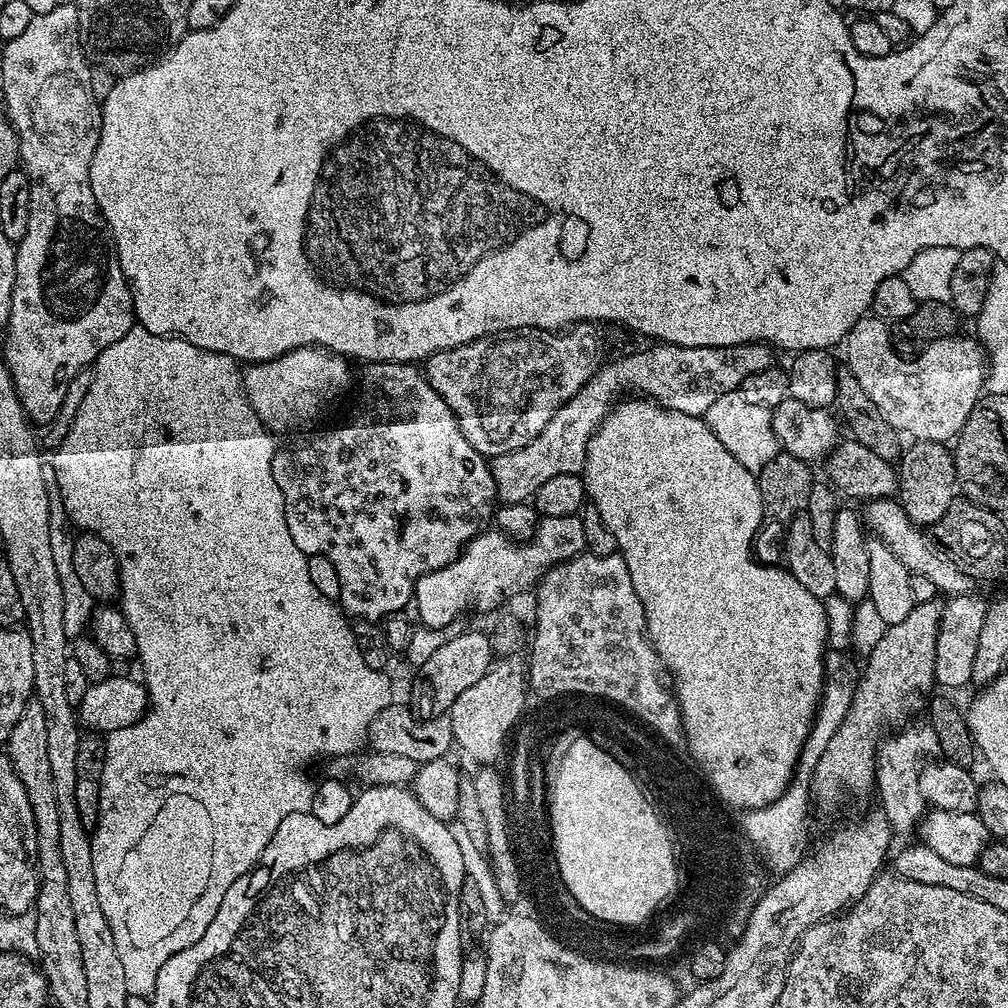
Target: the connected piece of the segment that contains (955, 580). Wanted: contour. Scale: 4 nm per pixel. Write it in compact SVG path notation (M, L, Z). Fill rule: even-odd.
M885 498L882 500L870 500L863 505L862 520L870 529L871 535L880 540L906 566L910 574L922 574L922 578L930 578L934 582L937 593L945 597L967 596L973 591L974 581L967 576L954 562L948 557L947 552L941 550L927 535L924 536L917 525L910 522L906 510L900 505L899 499ZM872 527L872 528L871 528Z

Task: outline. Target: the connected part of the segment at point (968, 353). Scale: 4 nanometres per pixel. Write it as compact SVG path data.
M865 318L846 337L846 367L858 378L862 390L870 394L870 402L878 406L882 418L897 432L912 436L908 438L913 441L948 444L966 426L966 418L970 418L970 410L980 401L988 378L988 357L983 343L971 335L960 335L935 340L917 355L920 356L917 360L896 364L898 352L890 346L889 325L879 318Z

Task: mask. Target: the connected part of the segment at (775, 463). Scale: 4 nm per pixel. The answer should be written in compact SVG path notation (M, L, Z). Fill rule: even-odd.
M781 450L763 467L760 473L757 473L766 523L761 525L753 540L753 557L759 560L761 564L776 566L781 563L785 526L793 517L801 515L808 507L810 490L814 483L810 468L811 465L807 461L795 458L789 452Z

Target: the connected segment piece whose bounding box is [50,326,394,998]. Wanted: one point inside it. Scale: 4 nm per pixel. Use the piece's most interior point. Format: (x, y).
(165, 460)

